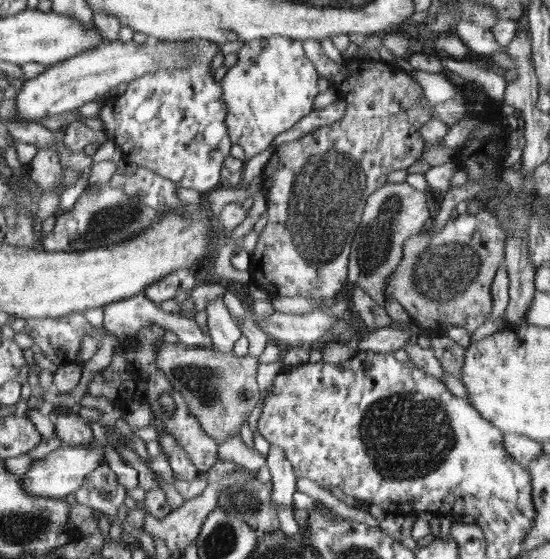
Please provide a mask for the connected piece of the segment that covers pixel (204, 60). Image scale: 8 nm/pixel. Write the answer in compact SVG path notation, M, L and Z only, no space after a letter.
M197 38L172 42L176 42L178 46L182 44L182 48L195 57L195 63L190 70L161 70L133 79L128 83L124 95L114 99L114 116L102 115L105 130L92 131L82 120L76 120L66 125L64 135L60 136L60 146L64 152L66 149L80 152L90 143L104 145L110 139L120 147L124 160L131 166L146 167L162 175L164 179L174 181L178 187L195 189L206 195L222 181L220 169L225 165L226 156L230 154L230 147L233 145L228 125L225 123L226 114L229 112L226 111L226 103L222 101L222 85L215 80L214 74L208 71L220 45L208 39Z

